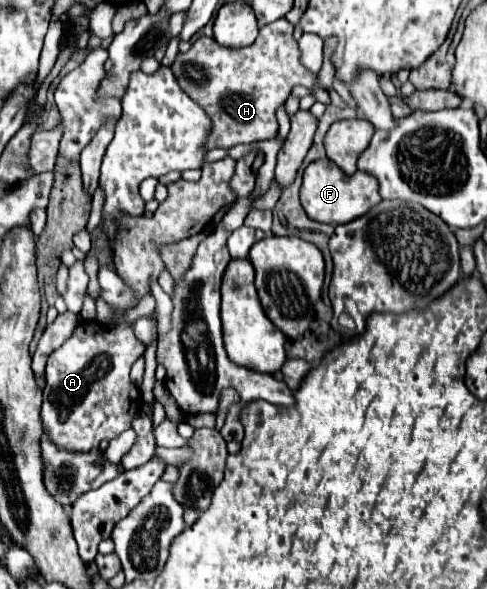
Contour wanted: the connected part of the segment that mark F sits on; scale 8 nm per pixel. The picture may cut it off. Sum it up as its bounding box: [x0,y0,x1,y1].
[301,159,381,225]

